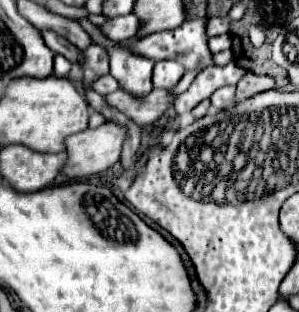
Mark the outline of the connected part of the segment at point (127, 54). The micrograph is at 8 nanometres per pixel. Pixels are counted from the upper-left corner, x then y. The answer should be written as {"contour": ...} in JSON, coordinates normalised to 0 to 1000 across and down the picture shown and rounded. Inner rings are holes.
{"contour":[[[291,58],[261,61],[268,80],[304,112],[304,125],[365,157],[371,176],[371,240],[398,260],[398,279],[425,298],[452,298],[465,311],[505,298],[505,228],[518,196],[445,176],[431,151],[391,151],[391,138],[358,131]]]}

